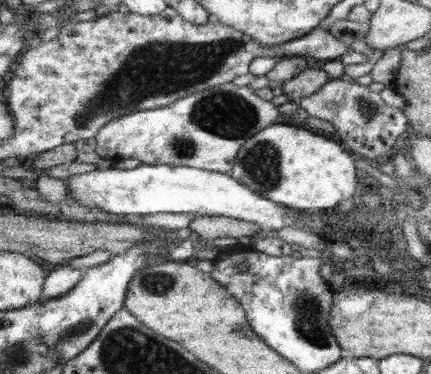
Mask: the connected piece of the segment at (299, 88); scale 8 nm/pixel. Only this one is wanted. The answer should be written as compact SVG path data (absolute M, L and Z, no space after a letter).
M320 64L303 71L299 76L286 81L282 85L289 102L299 103L301 99L318 93L329 81L327 71Z

